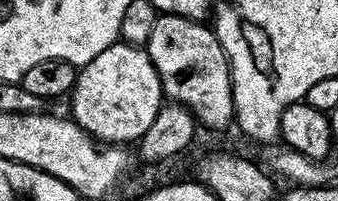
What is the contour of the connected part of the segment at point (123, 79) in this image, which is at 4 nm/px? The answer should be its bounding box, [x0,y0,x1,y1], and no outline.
[70,40,164,143]

